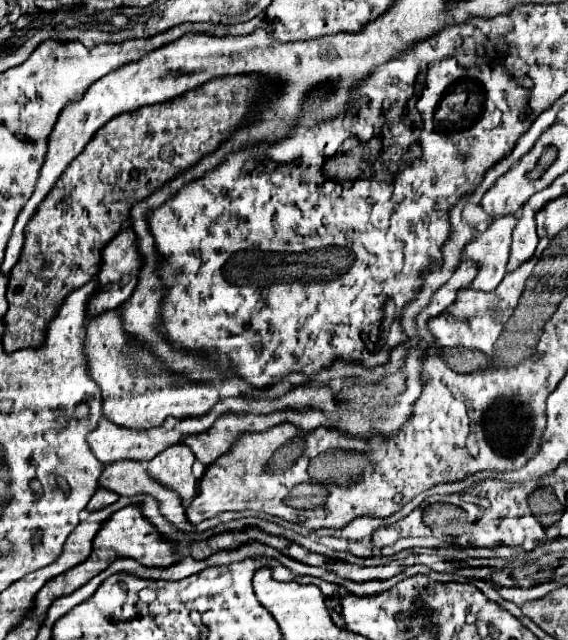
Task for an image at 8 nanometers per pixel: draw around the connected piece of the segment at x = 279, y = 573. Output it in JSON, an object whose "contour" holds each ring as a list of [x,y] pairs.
{"contour":[[[275,559],[275,563],[273,563],[273,577],[275,579],[279,579],[279,581],[295,581],[295,573],[291,573],[287,567],[283,567],[277,559]]]}

